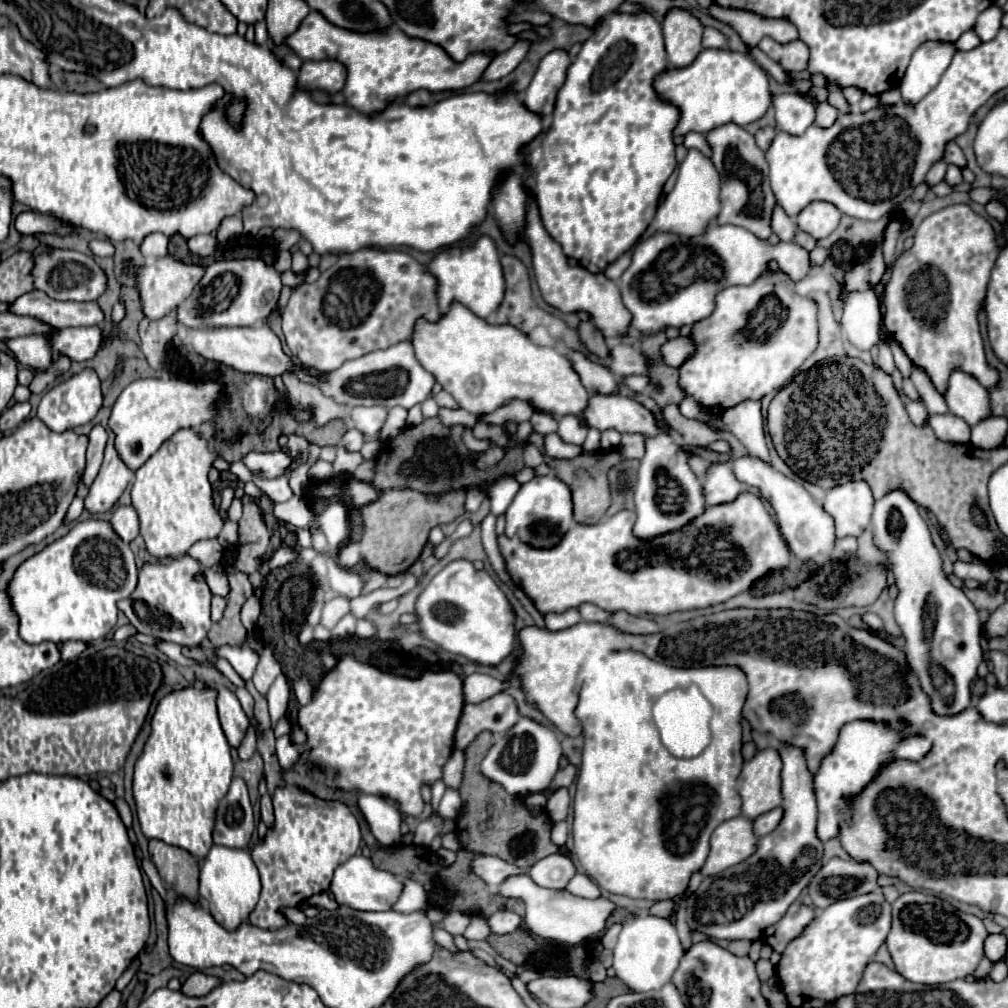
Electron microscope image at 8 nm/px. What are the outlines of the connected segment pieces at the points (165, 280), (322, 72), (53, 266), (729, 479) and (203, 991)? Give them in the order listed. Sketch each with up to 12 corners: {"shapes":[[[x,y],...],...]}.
{"shapes":[[[172,256],[136,268],[146,318],[184,302],[204,274]],[[336,60],[302,62],[298,88],[336,94],[346,68]],[[34,254],[34,288],[54,300],[92,302],[106,274],[92,256]],[[728,464],[706,468],[706,504],[730,502],[748,486]],[[194,972],[182,986],[186,996],[206,996],[220,978]]]}

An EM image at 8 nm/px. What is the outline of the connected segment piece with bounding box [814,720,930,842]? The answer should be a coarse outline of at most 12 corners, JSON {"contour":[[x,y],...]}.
{"contour":[[844,724],[814,776],[818,838],[850,818],[858,794],[892,758],[916,762],[930,742],[908,726]]}

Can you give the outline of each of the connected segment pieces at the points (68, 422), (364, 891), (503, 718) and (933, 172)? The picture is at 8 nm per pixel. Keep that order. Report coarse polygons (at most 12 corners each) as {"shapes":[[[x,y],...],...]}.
{"shapes":[[[84,368],[48,390],[38,418],[54,432],[102,408],[100,378]],[[354,854],[330,892],[354,910],[390,910],[404,882]],[[506,692],[488,702],[464,704],[456,748],[476,734],[506,732],[518,706]],[[936,162],[926,174],[926,184],[934,186],[944,180],[946,162]]]}

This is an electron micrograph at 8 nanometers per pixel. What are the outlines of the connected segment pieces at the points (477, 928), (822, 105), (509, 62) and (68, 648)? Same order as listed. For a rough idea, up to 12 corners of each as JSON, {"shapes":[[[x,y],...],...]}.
{"shapes":[[[472,918],[462,936],[466,940],[486,940],[490,930],[484,918]],[[828,102],[816,104],[816,124],[828,128],[838,110]],[[528,40],[496,54],[482,80],[500,80],[510,74],[526,56]],[[66,642],[60,648],[62,662],[76,660],[84,642]]]}

